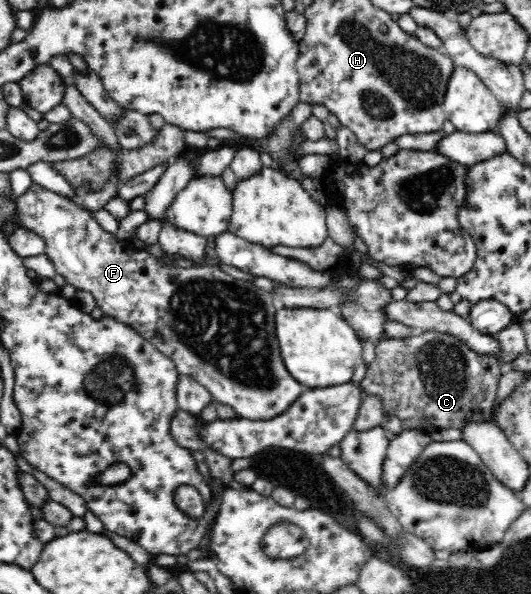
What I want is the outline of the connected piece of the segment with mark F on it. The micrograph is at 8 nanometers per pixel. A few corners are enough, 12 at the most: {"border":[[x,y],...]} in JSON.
{"border":[[36,184],[20,224],[238,418],[300,397],[270,292],[127,251]]}

